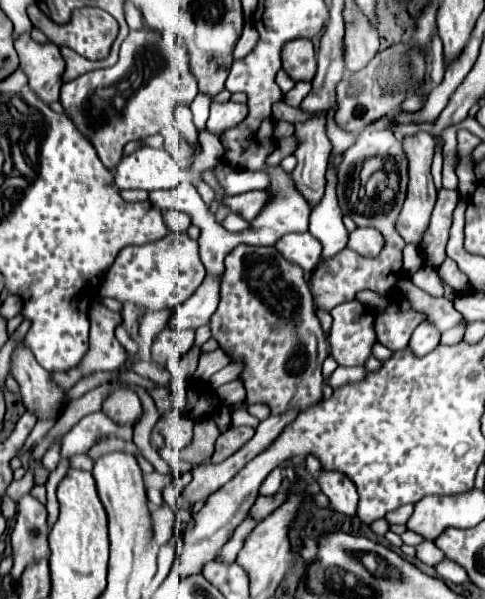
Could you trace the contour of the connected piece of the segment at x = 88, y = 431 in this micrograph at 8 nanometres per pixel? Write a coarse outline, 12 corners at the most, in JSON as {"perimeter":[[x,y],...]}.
{"perimeter":[[100,410],[62,436],[60,456],[88,452],[102,434],[132,440]]}

